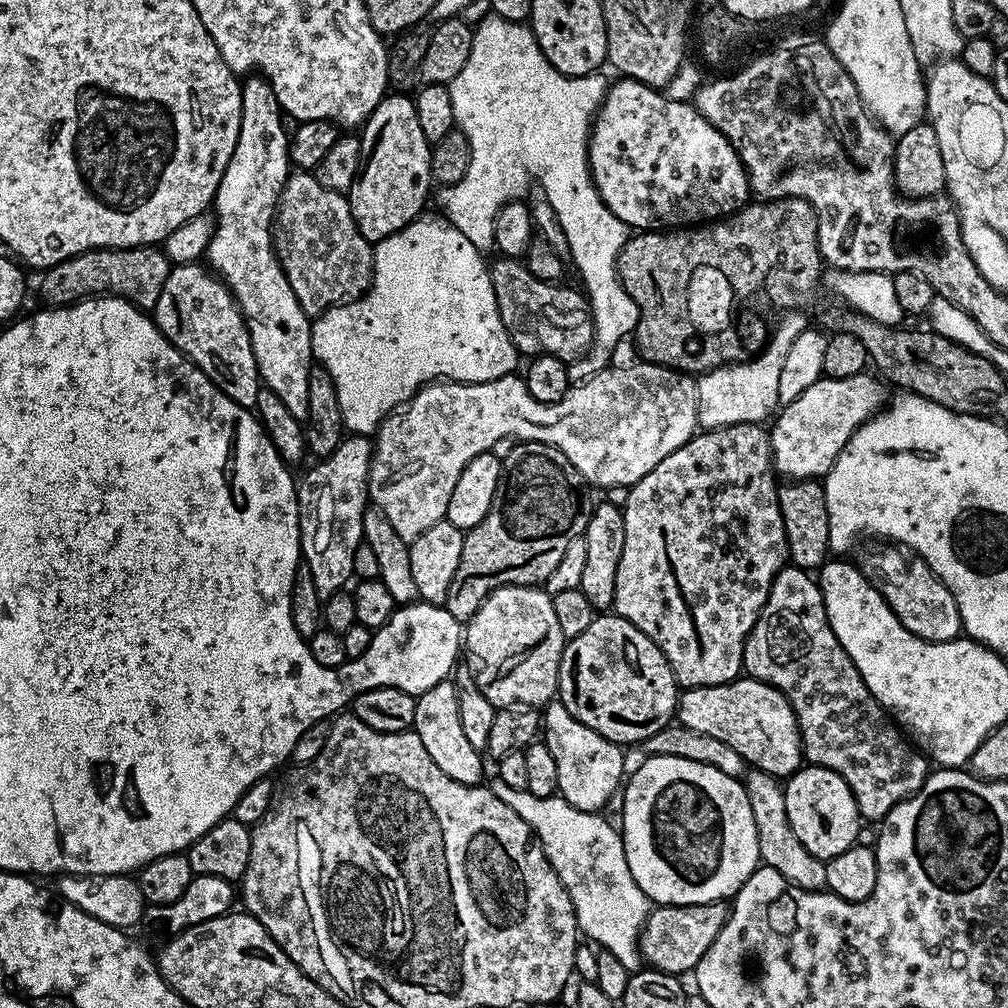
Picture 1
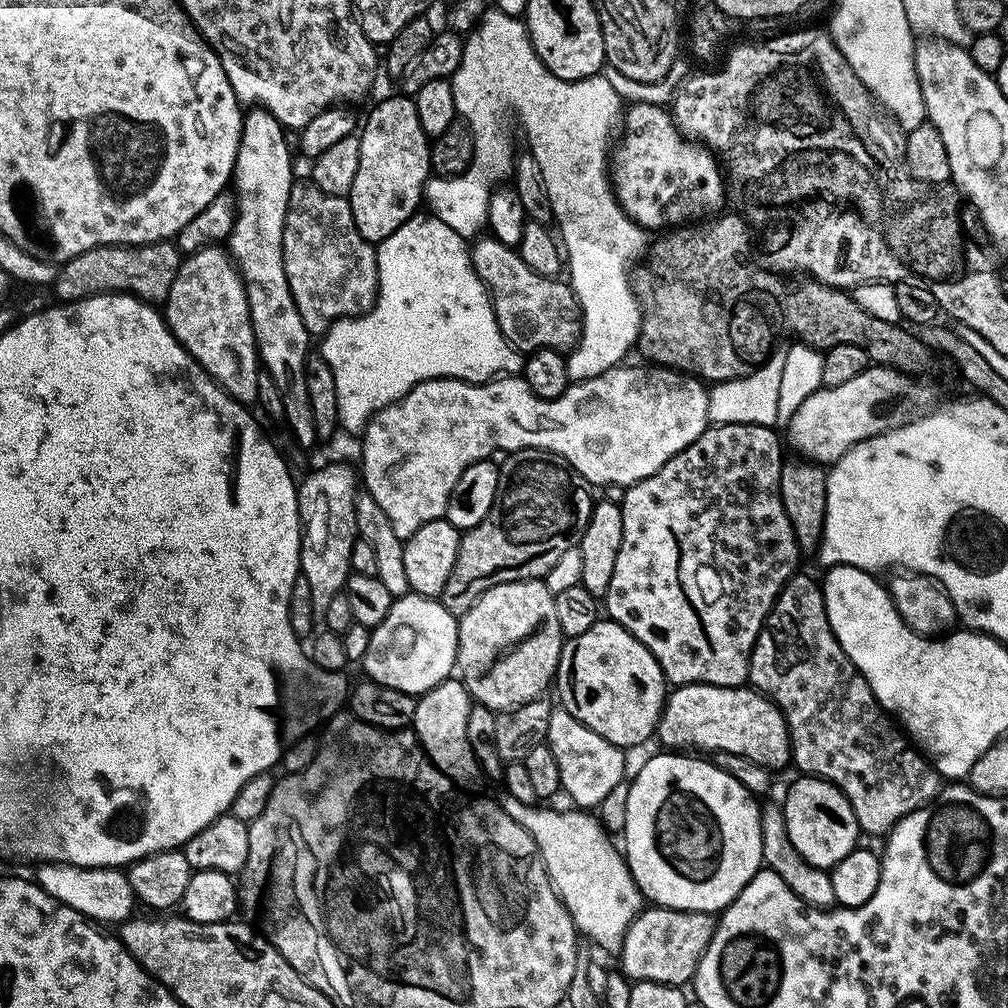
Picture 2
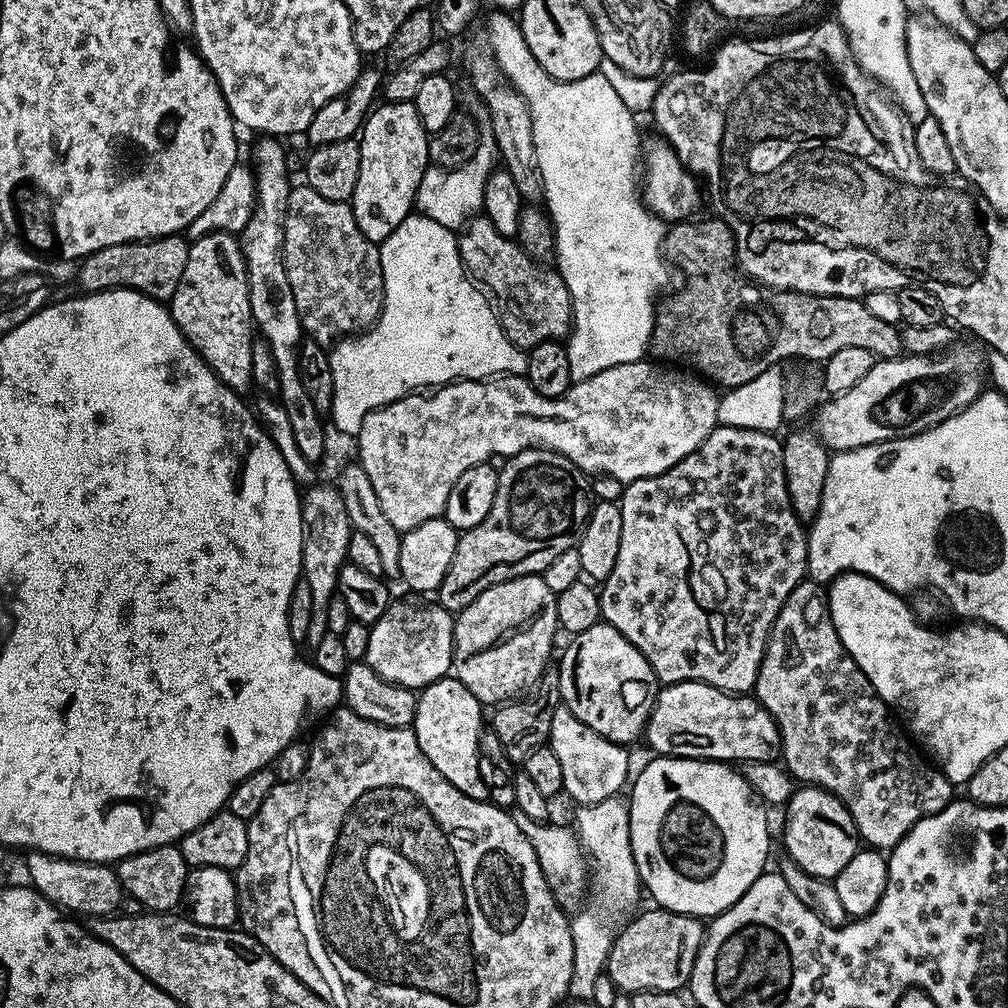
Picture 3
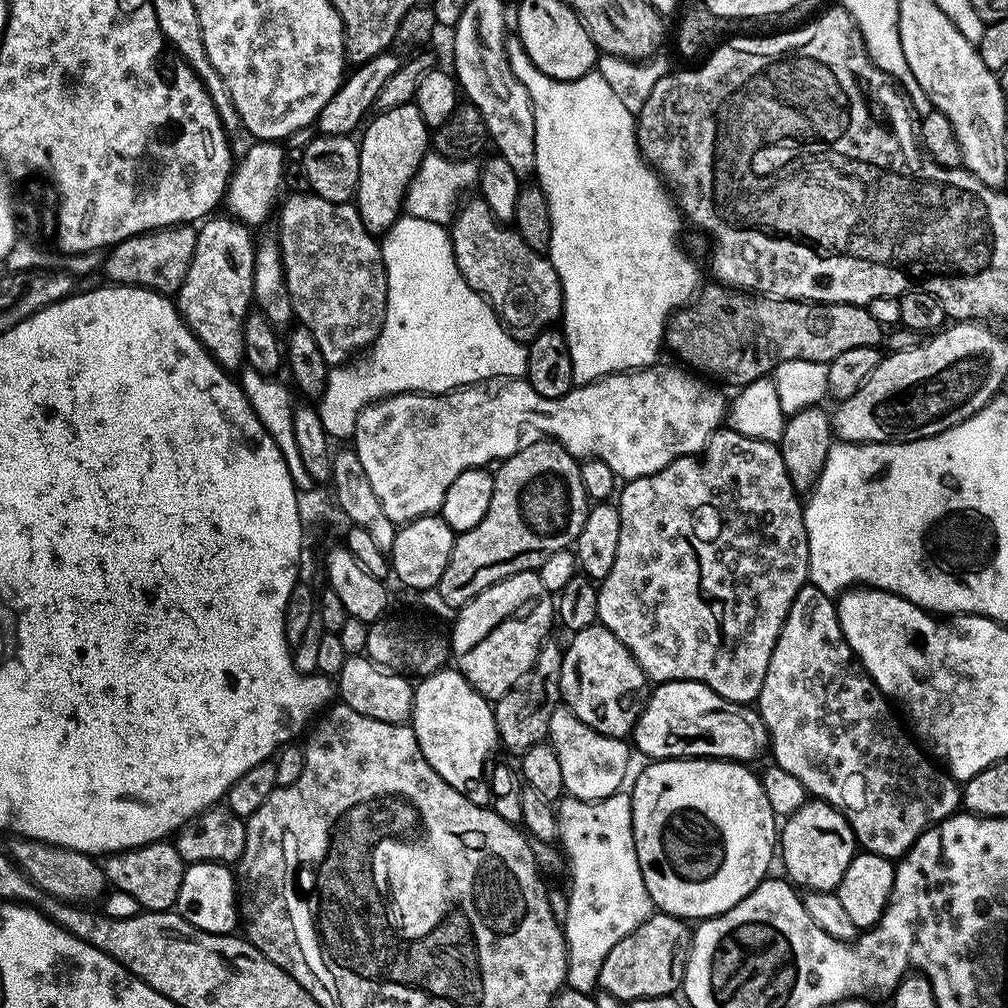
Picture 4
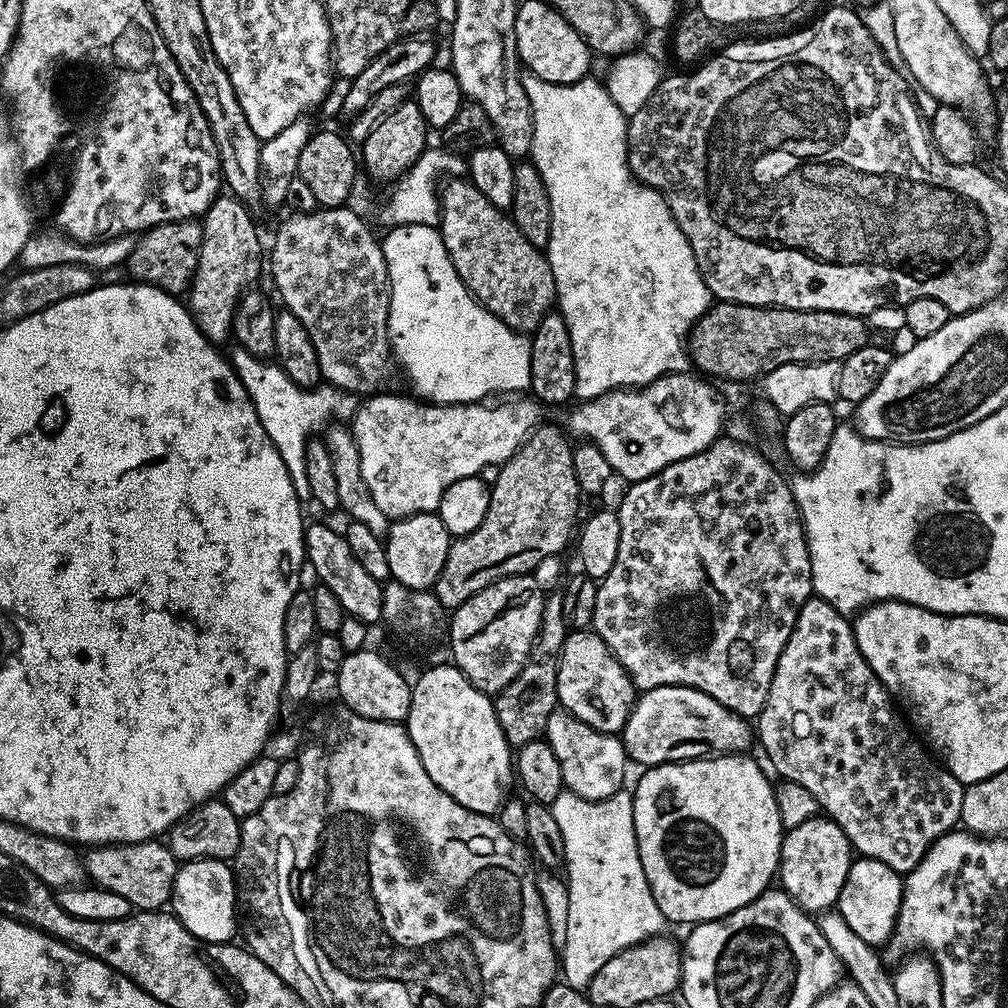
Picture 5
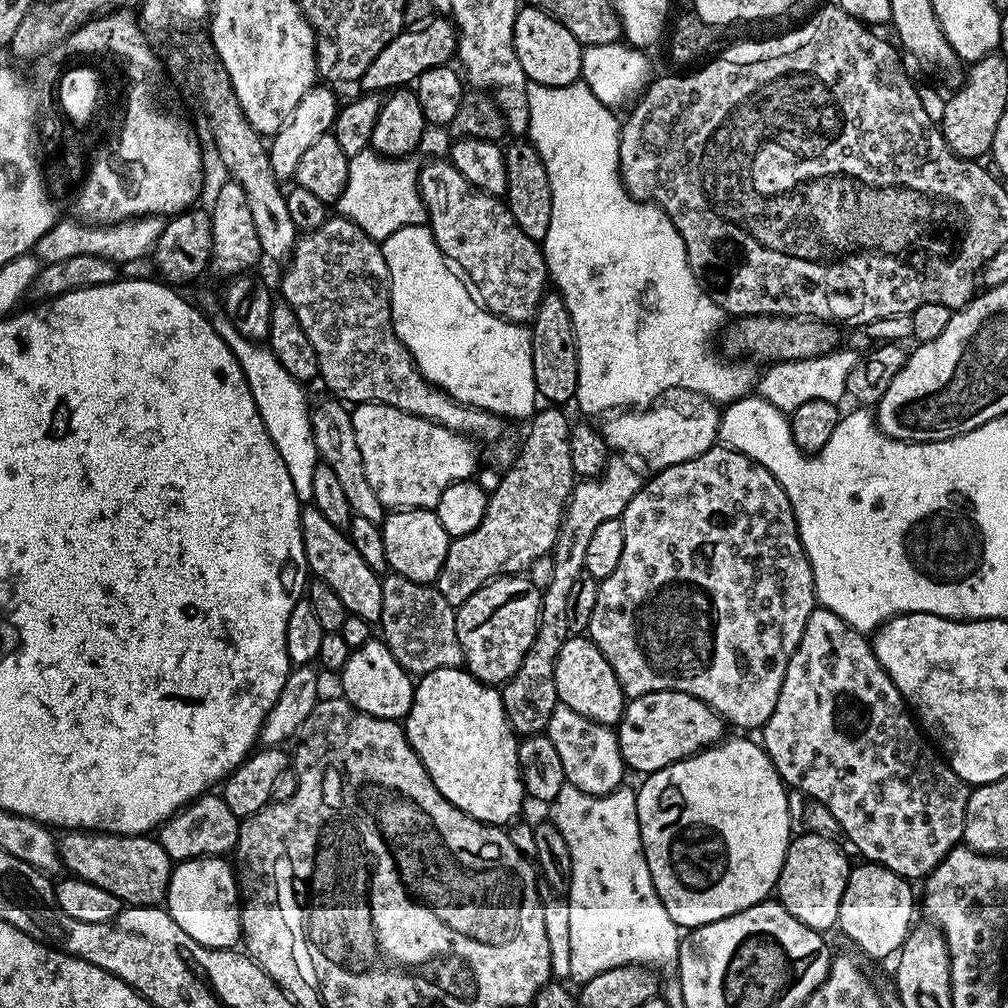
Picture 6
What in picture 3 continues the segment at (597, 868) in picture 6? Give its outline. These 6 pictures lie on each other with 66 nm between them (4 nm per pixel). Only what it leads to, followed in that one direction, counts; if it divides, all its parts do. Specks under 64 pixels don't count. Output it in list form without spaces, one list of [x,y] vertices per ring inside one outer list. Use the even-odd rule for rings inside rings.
[[[615,795],[597,804],[585,804],[575,809],[574,831],[590,861],[591,876],[586,903],[570,920],[574,942],[574,970],[570,974],[568,996],[572,1000],[592,999],[594,981],[605,975],[608,951],[612,949],[617,932],[637,915],[641,907],[642,885],[630,842],[628,805],[620,799],[619,795]]]

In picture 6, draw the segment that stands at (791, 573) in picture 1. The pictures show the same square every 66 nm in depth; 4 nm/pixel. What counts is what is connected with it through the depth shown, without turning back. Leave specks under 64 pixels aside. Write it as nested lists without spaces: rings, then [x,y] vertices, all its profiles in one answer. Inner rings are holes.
[[[817,606],[812,609],[810,618],[802,630],[802,638],[786,666],[784,681],[780,686],[776,705],[770,718],[764,723],[762,735],[764,735],[762,747],[768,757],[772,759],[772,765],[778,770],[785,785],[789,789],[804,792],[810,798],[822,802],[822,806],[826,806],[826,810],[830,810],[830,814],[834,814],[840,832],[843,835],[848,835],[849,842],[864,855],[861,857],[865,861],[889,868],[894,874],[904,877],[909,882],[920,882],[939,866],[942,858],[946,858],[946,854],[951,848],[957,847],[963,841],[964,815],[970,791],[969,785],[957,778],[951,763],[931,743],[928,745],[924,741],[925,733],[918,727],[913,713],[904,703],[898,686],[894,686],[894,682],[888,677],[886,670],[873,654],[872,645],[866,639],[865,633],[857,632],[856,629],[851,628],[846,621],[838,618],[838,614],[834,614],[829,608]]]

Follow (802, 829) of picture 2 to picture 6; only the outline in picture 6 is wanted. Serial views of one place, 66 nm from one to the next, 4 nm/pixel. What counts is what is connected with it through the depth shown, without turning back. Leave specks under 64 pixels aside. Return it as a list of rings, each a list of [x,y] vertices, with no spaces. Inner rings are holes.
[[[811,832],[805,836],[796,836],[788,845],[788,853],[774,889],[782,907],[788,910],[798,922],[802,922],[821,934],[827,933],[827,928],[835,929],[837,927],[840,919],[842,894],[846,890],[850,871],[850,863],[848,864],[843,850],[835,844],[836,842],[833,837],[819,836],[817,832]]]

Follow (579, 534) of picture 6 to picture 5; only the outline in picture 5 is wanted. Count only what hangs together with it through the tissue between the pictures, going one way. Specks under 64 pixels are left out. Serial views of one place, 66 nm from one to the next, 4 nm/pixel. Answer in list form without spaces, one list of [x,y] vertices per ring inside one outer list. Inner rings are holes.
[[[552,595],[545,599],[540,632],[532,644],[532,655],[528,657],[524,669],[498,693],[494,700],[496,717],[502,726],[502,734],[508,739],[509,745],[516,750],[526,742],[541,739],[550,722],[550,714],[558,708],[556,667],[560,665],[560,651],[570,628],[564,622],[563,595]]]

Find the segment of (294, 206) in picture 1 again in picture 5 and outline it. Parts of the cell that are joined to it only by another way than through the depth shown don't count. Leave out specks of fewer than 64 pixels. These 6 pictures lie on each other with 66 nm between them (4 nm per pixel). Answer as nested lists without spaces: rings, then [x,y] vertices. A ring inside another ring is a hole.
[[[341,206],[338,208],[317,207],[315,211],[299,212],[293,211],[280,224],[280,229],[276,232],[276,241],[272,244],[272,280],[276,283],[276,288],[280,291],[280,296],[284,299],[283,307],[292,312],[306,326],[306,334],[310,334],[310,342],[314,342],[314,350],[318,350],[318,366],[320,375],[331,387],[342,388],[346,392],[353,394],[372,394],[388,380],[388,371],[394,368],[394,357],[392,354],[392,344],[388,341],[388,307],[390,298],[388,297],[388,267],[384,257],[384,249],[381,241],[376,240],[374,233],[368,229],[365,217],[361,213],[352,211],[351,207]]]

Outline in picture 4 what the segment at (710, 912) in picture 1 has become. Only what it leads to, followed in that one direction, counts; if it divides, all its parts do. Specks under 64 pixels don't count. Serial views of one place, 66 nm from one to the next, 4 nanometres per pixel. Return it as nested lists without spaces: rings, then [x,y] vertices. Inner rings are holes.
[[[654,914],[638,930],[626,934],[622,942],[606,954],[598,981],[603,991],[614,994],[622,1002],[631,1002],[647,996],[670,996],[681,991],[688,950],[692,943],[689,925],[679,916]]]

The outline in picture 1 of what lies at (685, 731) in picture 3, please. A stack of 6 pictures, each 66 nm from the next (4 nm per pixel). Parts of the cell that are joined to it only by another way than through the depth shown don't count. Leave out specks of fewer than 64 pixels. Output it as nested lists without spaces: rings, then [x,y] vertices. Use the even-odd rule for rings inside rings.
[[[737,678],[728,684],[681,691],[676,705],[675,719],[683,727],[698,734],[710,734],[710,738],[718,738],[718,742],[726,742],[726,746],[738,750],[745,765],[751,766],[755,771],[765,772],[777,778],[787,778],[793,772],[799,772],[802,767],[804,745],[800,742],[800,727],[796,721],[796,712],[783,692],[779,692],[774,686],[763,684],[761,680]]]

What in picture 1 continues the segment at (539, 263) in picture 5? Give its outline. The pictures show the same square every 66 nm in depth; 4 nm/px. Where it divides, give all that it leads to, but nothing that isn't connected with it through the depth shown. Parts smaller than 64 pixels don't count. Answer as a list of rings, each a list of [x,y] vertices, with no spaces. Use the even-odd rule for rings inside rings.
[[[499,258],[492,260],[490,271],[492,285],[494,286],[494,298],[498,302],[498,314],[502,318],[502,326],[506,326],[508,337],[512,339],[517,353],[525,357],[553,356],[564,361],[565,364],[575,364],[583,360],[588,351],[592,349],[592,341],[596,339],[596,325],[592,322],[592,306],[588,297],[579,287],[567,288],[567,283],[547,284],[542,278],[534,278],[530,270],[519,259]]]

